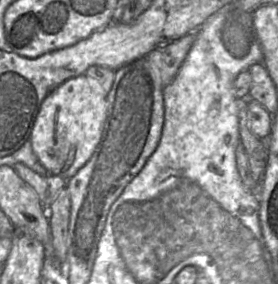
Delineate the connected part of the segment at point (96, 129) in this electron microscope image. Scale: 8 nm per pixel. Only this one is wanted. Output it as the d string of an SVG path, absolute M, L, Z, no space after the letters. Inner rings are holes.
M85 74L66 80L45 97L28 140L48 174L68 180L88 162L104 130L106 97Z

